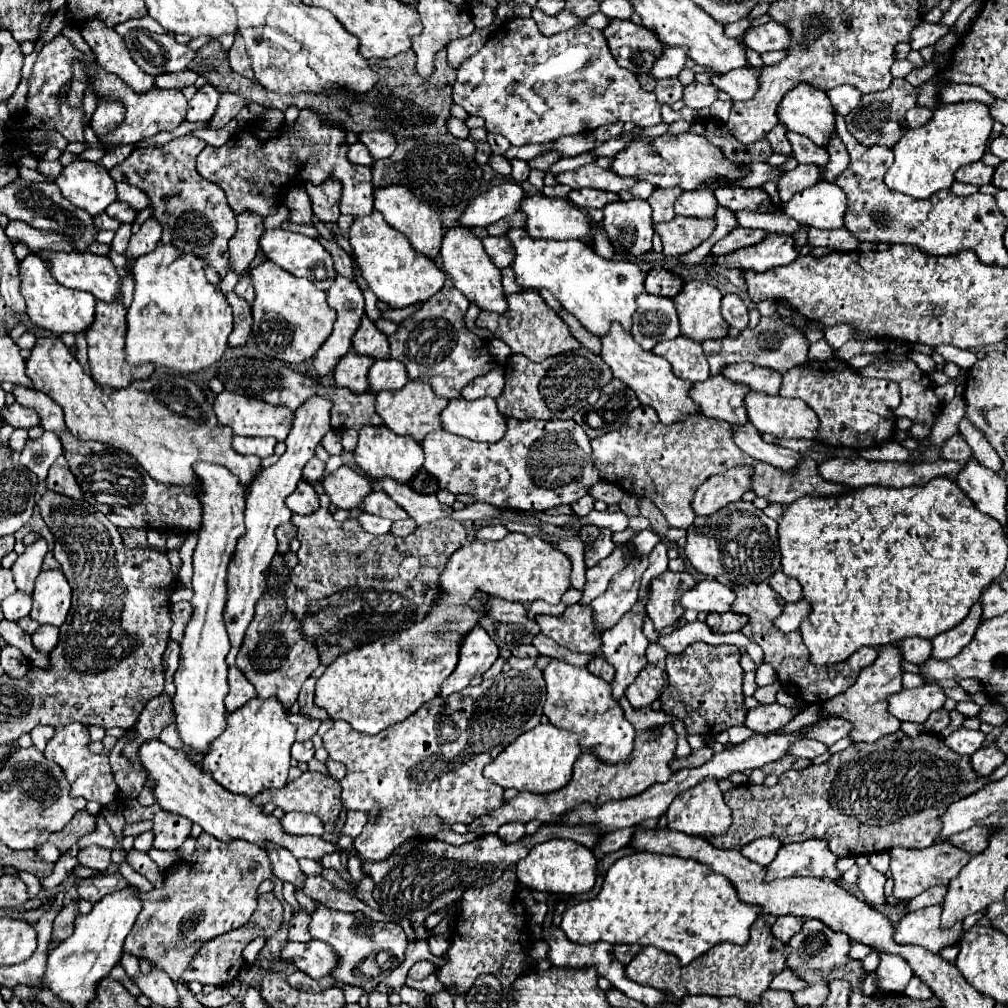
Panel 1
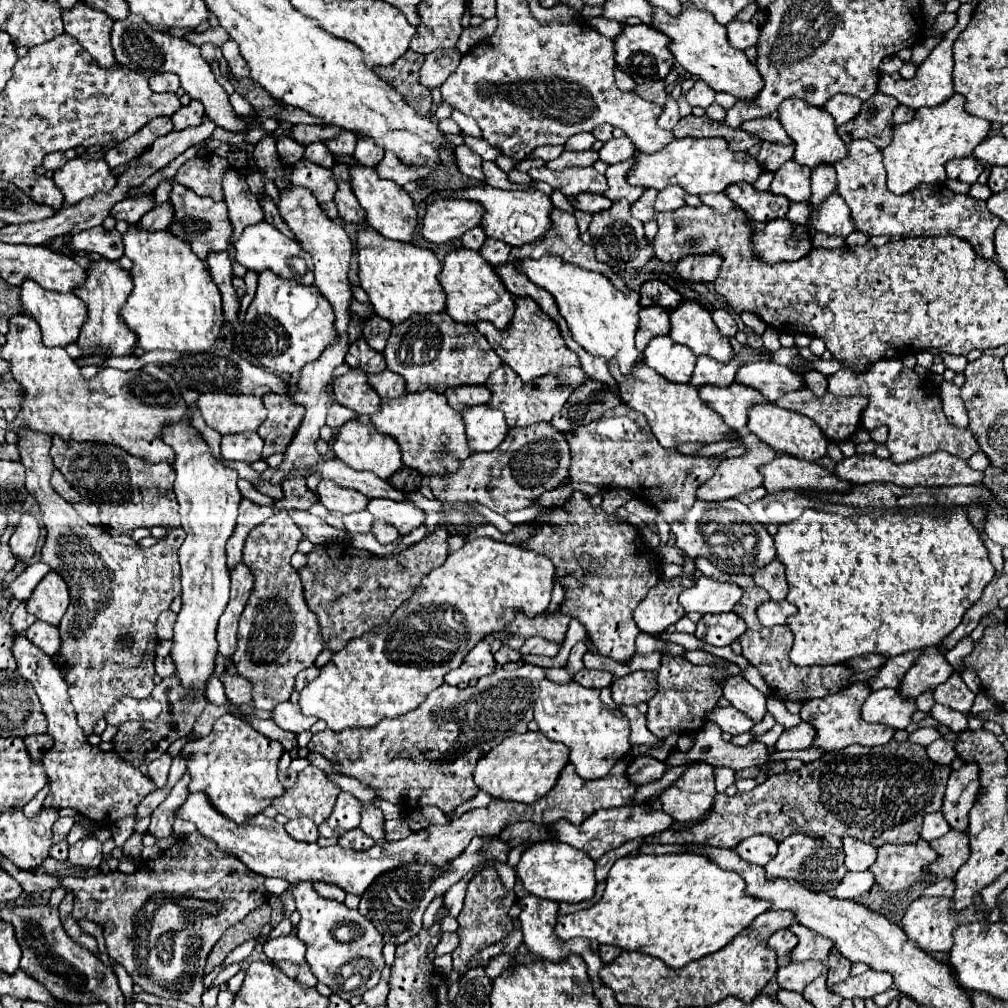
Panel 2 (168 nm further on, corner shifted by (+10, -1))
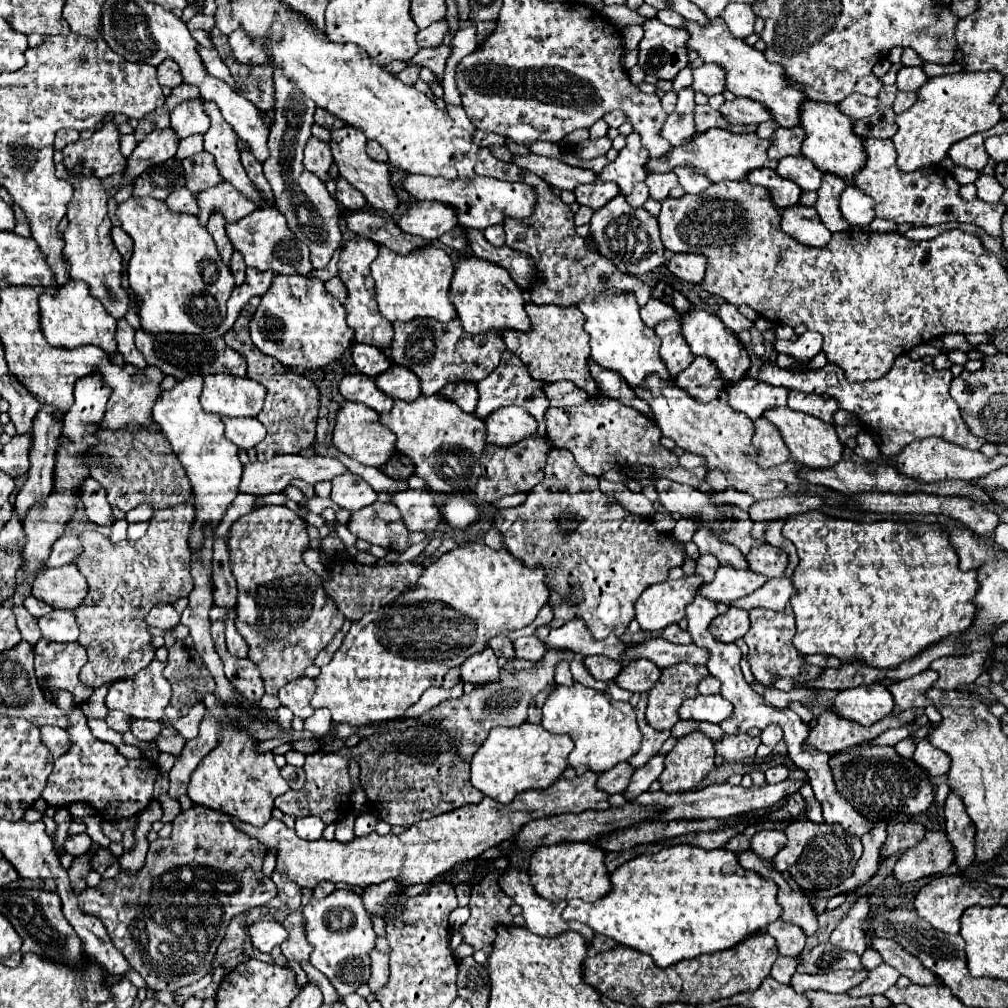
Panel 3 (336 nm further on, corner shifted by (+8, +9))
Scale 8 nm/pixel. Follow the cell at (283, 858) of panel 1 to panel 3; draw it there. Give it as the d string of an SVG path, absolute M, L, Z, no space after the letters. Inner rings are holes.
M335 889L323 899L311 897L303 907L307 941L313 945L309 963L319 969L337 989L339 995L355 993L361 983L367 983L371 973L371 951L375 949L375 931L369 913L363 909L359 895L351 889Z

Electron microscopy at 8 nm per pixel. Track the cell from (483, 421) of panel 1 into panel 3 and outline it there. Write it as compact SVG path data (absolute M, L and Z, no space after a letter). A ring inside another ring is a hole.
M511 405L491 413L491 417L485 419L485 429L487 443L513 445L515 441L521 441L521 437L527 437L527 433L535 433L537 423L523 407Z

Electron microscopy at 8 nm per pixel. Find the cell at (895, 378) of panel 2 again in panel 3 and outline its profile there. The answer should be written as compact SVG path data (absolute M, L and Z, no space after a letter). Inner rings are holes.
M899 355L881 379L863 381L863 383L851 383L845 379L843 369L839 365L825 365L821 369L811 371L791 371L781 369L773 361L763 361L757 373L757 379L769 385L781 385L787 389L797 389L803 393L825 393L839 401L841 409L853 411L865 425L865 429L875 437L875 443L879 445L881 455L895 455L905 445L909 445L915 439L923 437L943 437L949 443L955 443L965 449L977 451L985 441L983 437L975 437L963 417L959 407L949 395L949 385L953 381L951 371L937 371L933 365L925 361L909 359L907 355Z

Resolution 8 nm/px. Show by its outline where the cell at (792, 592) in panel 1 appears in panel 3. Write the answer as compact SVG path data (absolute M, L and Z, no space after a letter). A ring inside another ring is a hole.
M763 545L763 547L755 547L751 549L751 553L747 555L751 571L767 577L767 579L781 579L785 577L785 569L789 565L789 557L785 551L771 547L771 545Z

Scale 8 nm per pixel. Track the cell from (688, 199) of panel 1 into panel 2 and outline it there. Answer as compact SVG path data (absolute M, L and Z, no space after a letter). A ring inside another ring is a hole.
M677 185L665 187L665 189L659 191L653 207L655 207L655 211L673 211L673 209L679 209L681 205L685 205L683 195L685 195L685 191L681 187L677 187Z

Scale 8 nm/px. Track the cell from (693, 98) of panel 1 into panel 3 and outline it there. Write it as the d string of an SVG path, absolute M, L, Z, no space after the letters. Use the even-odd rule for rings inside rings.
M701 65L701 67L693 69L693 85L691 87L699 93L705 93L707 97L723 93L723 89L725 89L723 71L719 69L719 65Z

